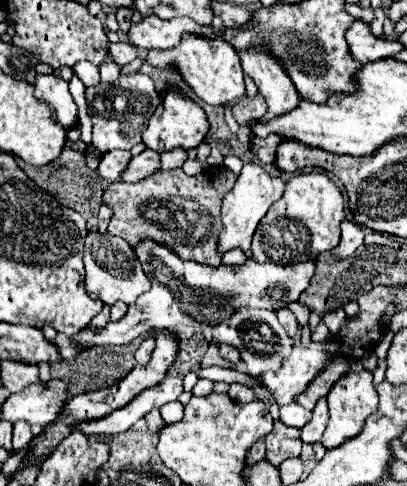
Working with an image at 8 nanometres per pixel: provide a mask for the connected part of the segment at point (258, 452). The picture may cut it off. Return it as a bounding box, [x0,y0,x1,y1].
[246,440,264,466]

